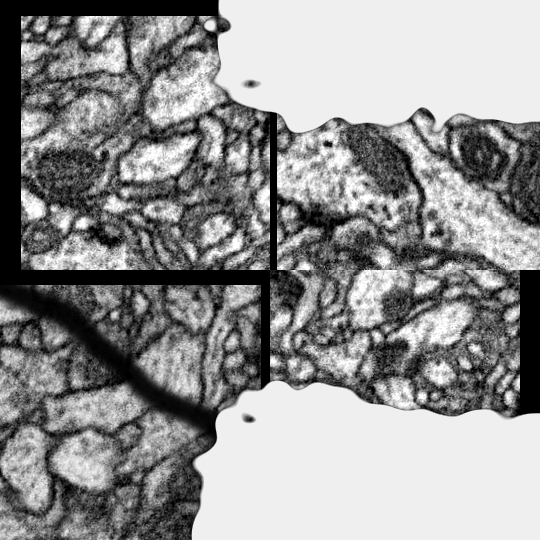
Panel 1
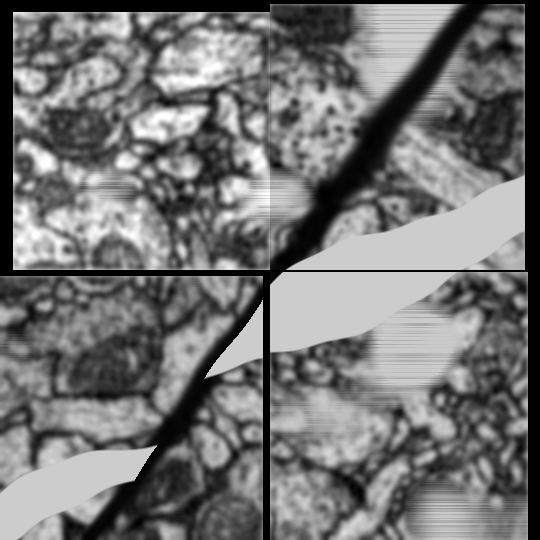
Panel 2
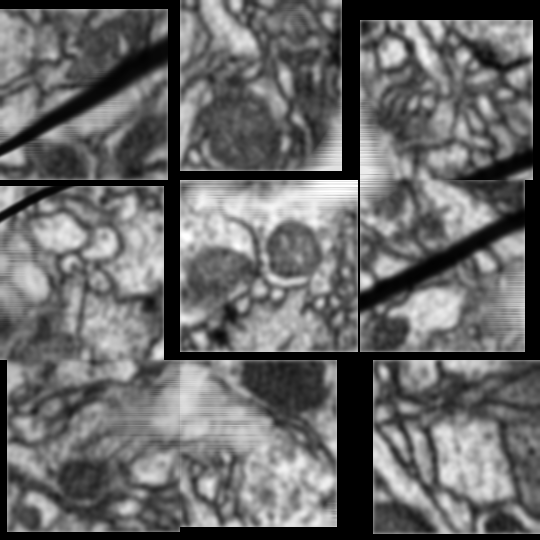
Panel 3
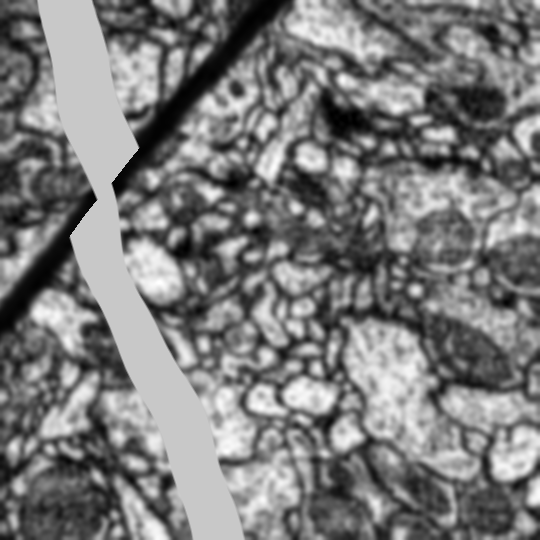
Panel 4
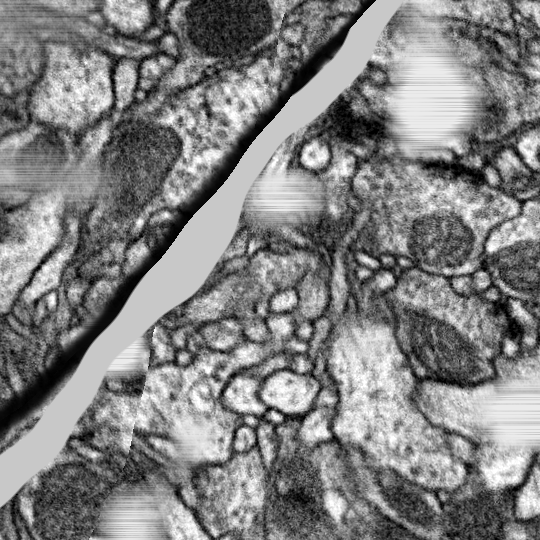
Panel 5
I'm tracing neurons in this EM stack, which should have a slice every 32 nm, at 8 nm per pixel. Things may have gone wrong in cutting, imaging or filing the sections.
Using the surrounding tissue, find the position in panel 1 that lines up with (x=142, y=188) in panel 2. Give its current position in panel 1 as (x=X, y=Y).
(x=127, y=232)

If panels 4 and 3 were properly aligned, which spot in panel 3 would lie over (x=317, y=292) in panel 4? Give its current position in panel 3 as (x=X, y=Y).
(x=426, y=176)

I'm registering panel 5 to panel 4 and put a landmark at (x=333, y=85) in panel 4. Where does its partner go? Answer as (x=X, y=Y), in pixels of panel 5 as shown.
(x=354, y=91)

